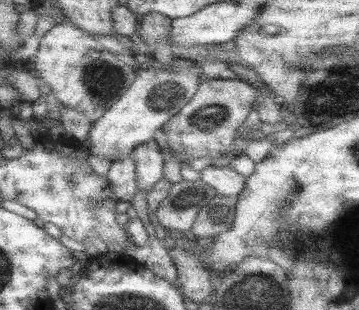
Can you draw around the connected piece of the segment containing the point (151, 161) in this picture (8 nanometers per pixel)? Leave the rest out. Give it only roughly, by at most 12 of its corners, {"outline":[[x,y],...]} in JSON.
{"outline":[[154,139],[130,152],[137,191],[164,178],[162,151]]}

